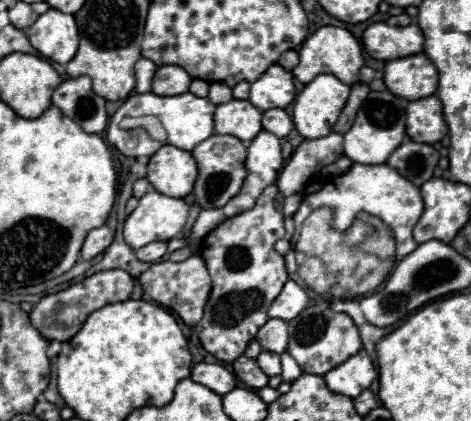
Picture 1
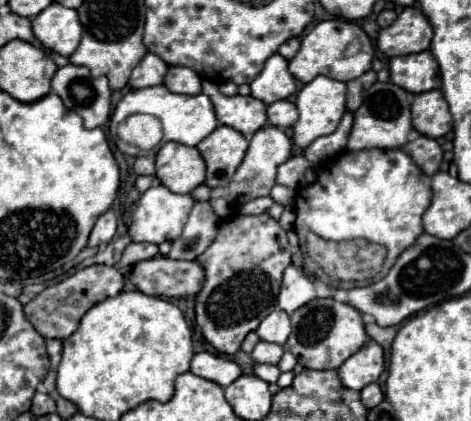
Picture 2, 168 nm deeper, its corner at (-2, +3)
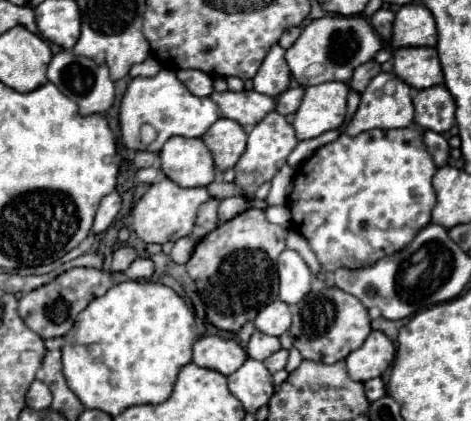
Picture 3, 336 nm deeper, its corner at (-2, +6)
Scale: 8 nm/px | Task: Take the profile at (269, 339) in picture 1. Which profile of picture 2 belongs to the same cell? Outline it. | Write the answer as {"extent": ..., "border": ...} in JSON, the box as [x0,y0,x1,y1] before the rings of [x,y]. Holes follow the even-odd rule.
{"extent":[257,311,291,345],"border":[[[273,311],[271,315],[267,315],[257,329],[257,335],[263,341],[277,343],[277,345],[285,345],[289,333],[291,333],[291,321],[289,315],[283,311]]]}

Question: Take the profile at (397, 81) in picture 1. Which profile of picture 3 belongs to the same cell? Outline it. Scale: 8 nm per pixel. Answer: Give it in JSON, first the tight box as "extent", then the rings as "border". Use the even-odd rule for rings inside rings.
{"extent":[393,48,443,90],"border":[[[397,48],[393,62],[395,74],[417,90],[443,84],[443,70],[435,48]]]}

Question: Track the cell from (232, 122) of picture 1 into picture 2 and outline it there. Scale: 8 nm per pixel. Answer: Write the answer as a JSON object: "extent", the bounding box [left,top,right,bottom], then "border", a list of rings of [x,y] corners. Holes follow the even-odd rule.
{"extent":[203,79,267,139],"border":[[[207,79],[203,81],[203,93],[213,101],[219,125],[233,127],[235,131],[243,133],[247,139],[267,123],[267,115],[265,115],[267,105],[251,95],[225,97],[219,93],[217,85]]]}

